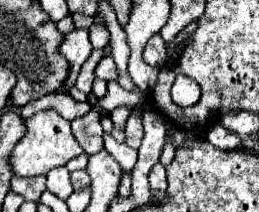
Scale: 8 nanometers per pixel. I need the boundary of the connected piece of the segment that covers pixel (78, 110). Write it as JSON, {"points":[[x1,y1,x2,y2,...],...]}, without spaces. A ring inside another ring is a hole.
{"points":[[49,94,45,98,29,102,23,108,21,116,27,120,27,118,31,118,33,114,37,114,41,110,55,110,57,114,61,114,65,120,71,122,79,116,85,116,87,110,91,110,91,106,89,106,89,102,75,102,69,94]]}

